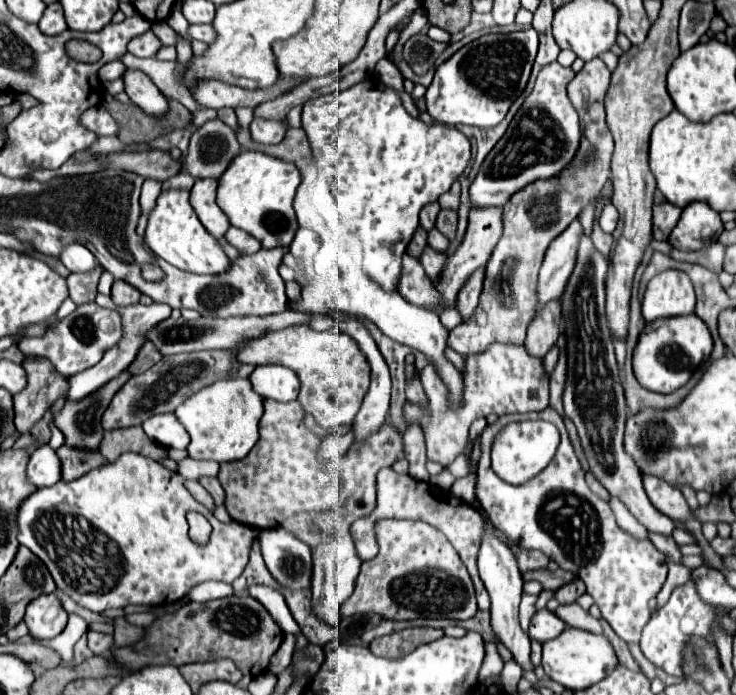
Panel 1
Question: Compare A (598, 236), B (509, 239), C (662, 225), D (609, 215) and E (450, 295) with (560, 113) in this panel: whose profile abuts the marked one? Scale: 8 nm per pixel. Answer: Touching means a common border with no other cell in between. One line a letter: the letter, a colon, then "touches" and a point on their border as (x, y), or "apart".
A: apart
B: touches (576, 150)
C: apart
D: apart
E: touches (487, 205)

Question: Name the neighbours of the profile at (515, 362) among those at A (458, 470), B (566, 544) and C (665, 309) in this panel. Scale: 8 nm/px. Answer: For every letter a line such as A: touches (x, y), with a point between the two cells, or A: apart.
A: touches (454, 459)
B: touches (524, 412)
C: apart

